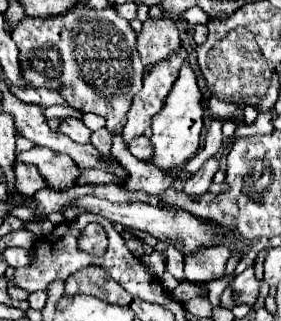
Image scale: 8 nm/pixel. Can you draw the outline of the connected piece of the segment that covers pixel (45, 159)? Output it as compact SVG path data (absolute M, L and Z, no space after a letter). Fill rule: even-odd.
M36 145L30 151L18 153L16 159L22 163L38 165L40 175L48 181L48 185L52 189L68 189L76 183L74 177L78 177L78 167L64 153L56 153L56 151L50 151L46 147Z

